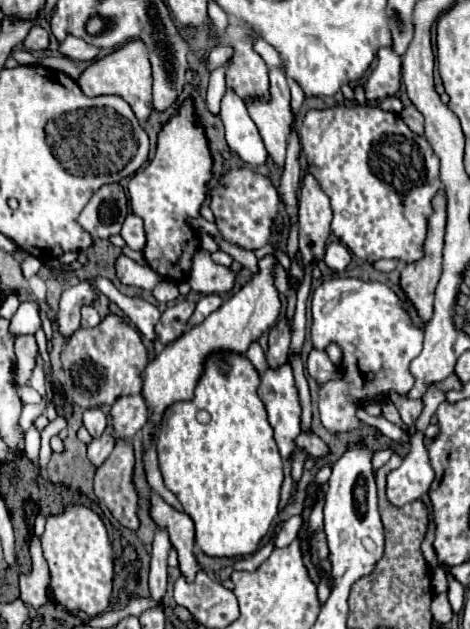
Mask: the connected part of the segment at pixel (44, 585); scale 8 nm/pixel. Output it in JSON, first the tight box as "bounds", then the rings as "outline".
{"bounds":[19,536,50,609],"outline":[[[34,536],[30,541],[30,550],[33,569],[30,574],[21,574],[19,577],[20,599],[38,609],[48,601],[50,577],[41,542]]]}

